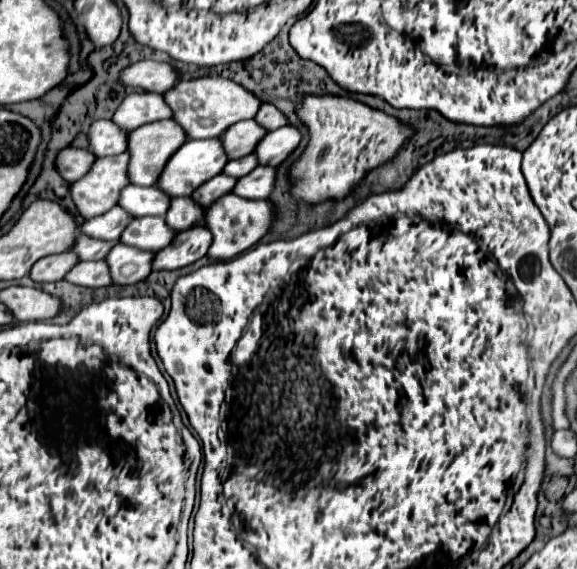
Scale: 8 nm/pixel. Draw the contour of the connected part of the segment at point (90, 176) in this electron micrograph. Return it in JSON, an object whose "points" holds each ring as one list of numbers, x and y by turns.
{"points":[[126,152,118,156,96,158,90,172,68,184,68,196,74,202,74,212,86,220,116,206,120,190,128,184,126,164]]}

